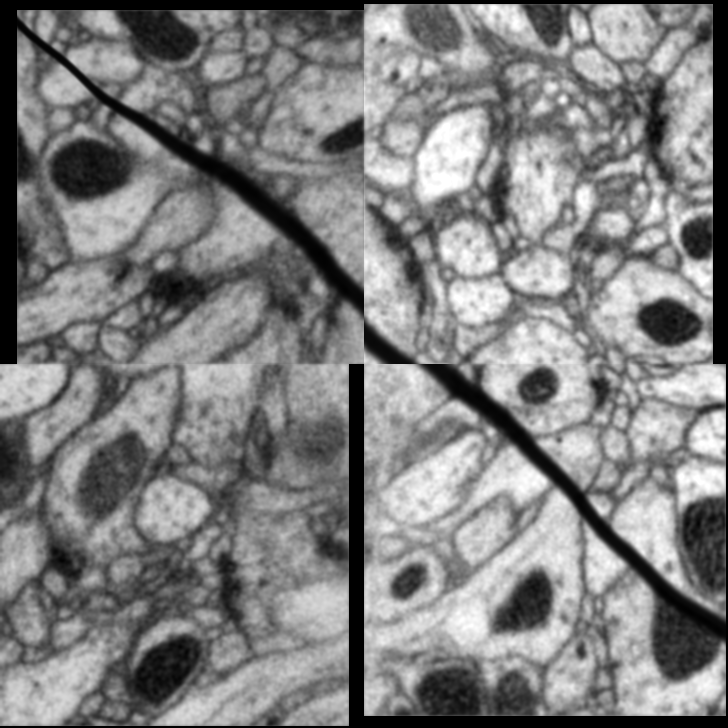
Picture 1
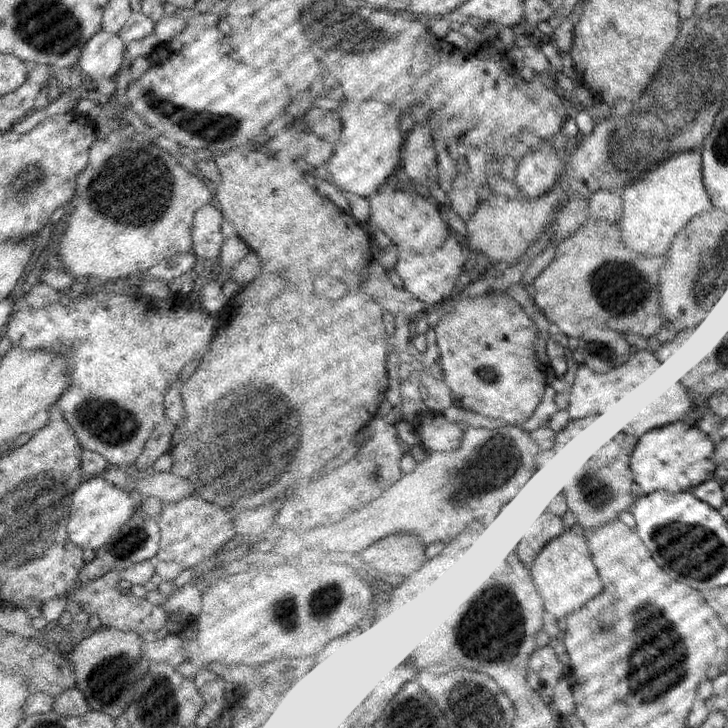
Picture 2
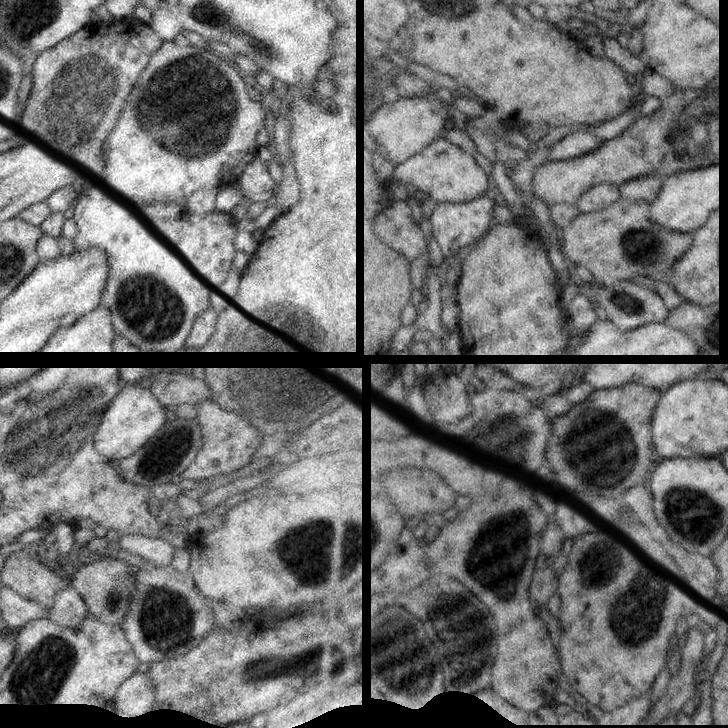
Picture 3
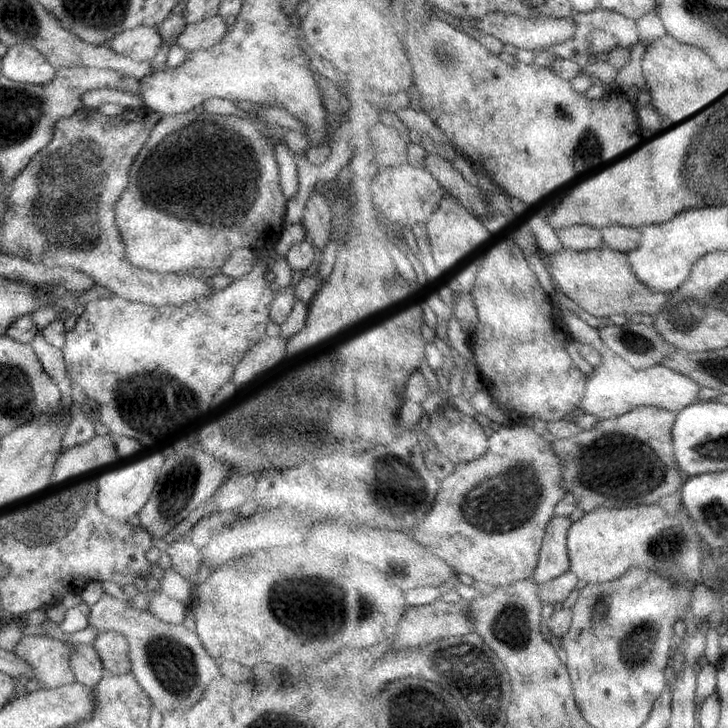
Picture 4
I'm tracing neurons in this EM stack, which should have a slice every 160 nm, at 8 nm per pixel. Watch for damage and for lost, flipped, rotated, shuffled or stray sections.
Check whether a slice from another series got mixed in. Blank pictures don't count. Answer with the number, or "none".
none

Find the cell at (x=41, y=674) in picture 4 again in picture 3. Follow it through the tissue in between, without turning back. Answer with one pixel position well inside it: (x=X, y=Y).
(x=20, y=573)

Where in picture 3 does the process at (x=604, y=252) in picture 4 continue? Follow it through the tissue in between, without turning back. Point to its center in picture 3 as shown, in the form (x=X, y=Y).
(x=622, y=242)

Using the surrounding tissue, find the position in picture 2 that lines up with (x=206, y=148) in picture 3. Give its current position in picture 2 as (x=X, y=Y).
(x=147, y=223)

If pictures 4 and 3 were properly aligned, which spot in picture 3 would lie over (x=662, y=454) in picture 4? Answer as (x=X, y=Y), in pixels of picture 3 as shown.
(x=635, y=439)

